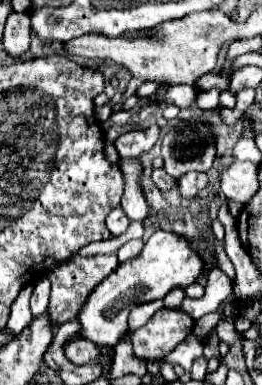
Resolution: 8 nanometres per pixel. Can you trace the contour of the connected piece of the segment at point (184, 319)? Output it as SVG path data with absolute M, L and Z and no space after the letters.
M160 309L140 329L132 331L132 343L136 357L144 361L164 359L178 343L182 343L194 327L194 319L182 309Z

